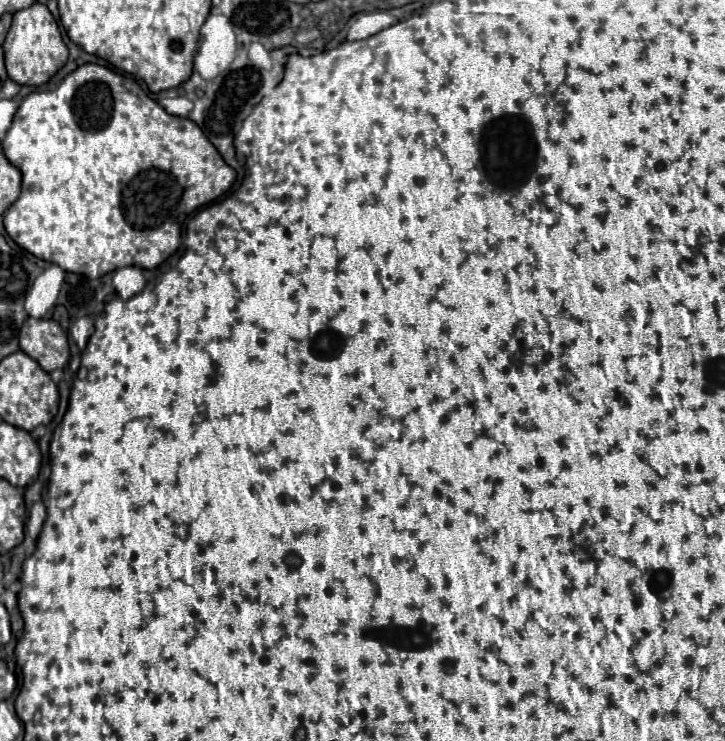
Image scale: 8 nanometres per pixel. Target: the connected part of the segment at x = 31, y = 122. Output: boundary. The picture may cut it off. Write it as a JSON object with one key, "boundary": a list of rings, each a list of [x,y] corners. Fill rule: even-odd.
{"boundary":[[[84,64],[78,70],[74,70],[72,74],[68,74],[60,88],[52,90],[52,92],[32,92],[28,94],[14,120],[10,130],[6,132],[6,138],[2,140],[2,148],[6,158],[10,160],[12,166],[16,166],[22,172],[22,194],[20,198],[6,210],[4,214],[4,228],[8,232],[8,236],[24,250],[28,250],[30,254],[34,254],[40,260],[58,264],[62,270],[66,272],[74,272],[74,274],[84,274],[88,278],[100,278],[108,272],[114,272],[118,268],[124,266],[138,266],[144,270],[154,270],[156,266],[160,266],[170,254],[176,252],[176,248],[180,246],[180,222],[184,216],[192,214],[196,208],[210,204],[214,200],[218,200],[220,196],[224,196],[230,186],[234,184],[236,172],[222,160],[222,156],[218,154],[218,150],[210,144],[210,140],[204,136],[204,132],[188,118],[176,118],[170,116],[162,106],[158,106],[152,98],[148,98],[140,84],[124,74],[118,74],[106,66],[100,64]],[[166,180],[174,180],[172,186],[166,190],[168,196],[164,198],[158,196],[158,192],[164,192],[164,182]]]}

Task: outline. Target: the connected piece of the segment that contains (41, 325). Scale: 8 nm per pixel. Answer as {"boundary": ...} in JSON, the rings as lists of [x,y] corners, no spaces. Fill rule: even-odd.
{"boundary":[[[28,318],[20,328],[20,350],[34,358],[46,372],[64,368],[70,358],[66,332],[54,320]]]}

